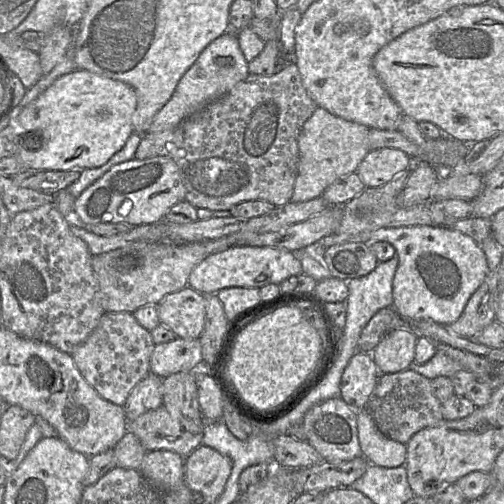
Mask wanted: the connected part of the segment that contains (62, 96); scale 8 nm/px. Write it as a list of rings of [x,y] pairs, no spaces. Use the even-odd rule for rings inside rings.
[[[75,70],[71,73],[61,76],[51,86],[49,86],[37,99],[27,105],[21,110],[19,115],[14,119],[14,127],[18,129],[18,134],[22,137],[27,133],[36,133],[35,139],[38,142],[36,149],[38,151],[27,150],[21,147],[19,143],[19,150],[15,155],[20,161],[23,168],[32,168],[35,170],[57,170],[57,171],[68,171],[73,169],[91,169],[97,168],[107,163],[110,158],[120,151],[128,141],[130,135],[134,132],[133,130],[133,115],[137,106],[137,98],[134,90],[124,82],[119,80],[111,79],[108,77],[100,76],[98,74],[89,72],[87,70]]]

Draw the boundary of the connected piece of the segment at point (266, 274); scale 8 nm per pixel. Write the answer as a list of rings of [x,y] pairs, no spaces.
[[[233,246],[202,260],[192,270],[188,286],[204,295],[211,295],[230,287],[261,288],[268,284],[279,285],[287,278],[302,273],[299,255],[294,252],[267,246]]]

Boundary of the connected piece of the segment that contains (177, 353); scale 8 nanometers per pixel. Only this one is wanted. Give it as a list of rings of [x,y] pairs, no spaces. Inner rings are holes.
[[[177,338],[155,345],[150,357],[149,373],[160,378],[178,372],[194,372],[203,367],[199,339]]]

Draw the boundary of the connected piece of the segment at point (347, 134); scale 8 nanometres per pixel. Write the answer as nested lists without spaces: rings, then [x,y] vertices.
[[[317,107],[298,136],[298,173],[290,202],[305,202],[321,197],[328,186],[356,172],[371,151],[369,130],[367,126],[345,120]]]

